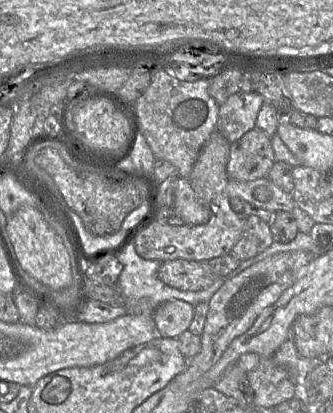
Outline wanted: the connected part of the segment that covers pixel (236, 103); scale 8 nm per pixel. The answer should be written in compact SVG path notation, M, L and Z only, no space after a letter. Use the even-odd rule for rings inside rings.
M237 92L219 106L216 130L229 142L241 138L256 128L258 113L264 104L264 98L257 92Z

